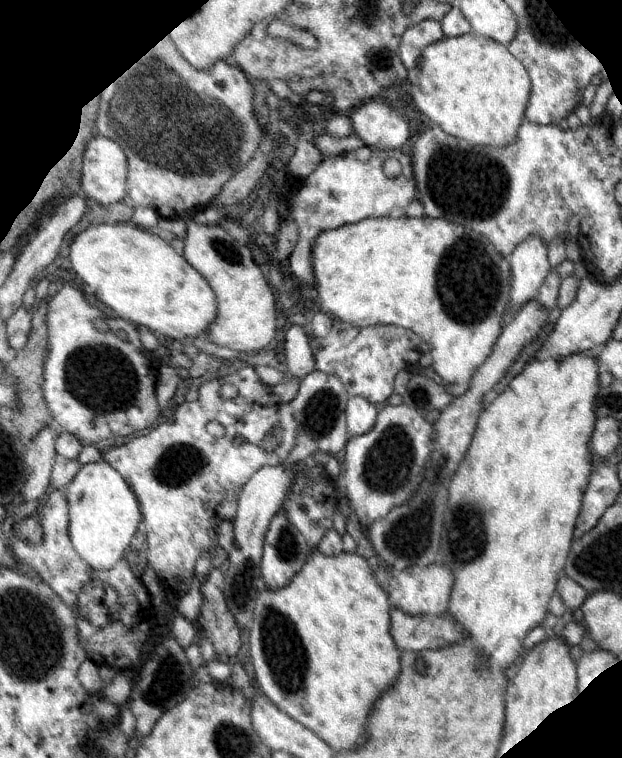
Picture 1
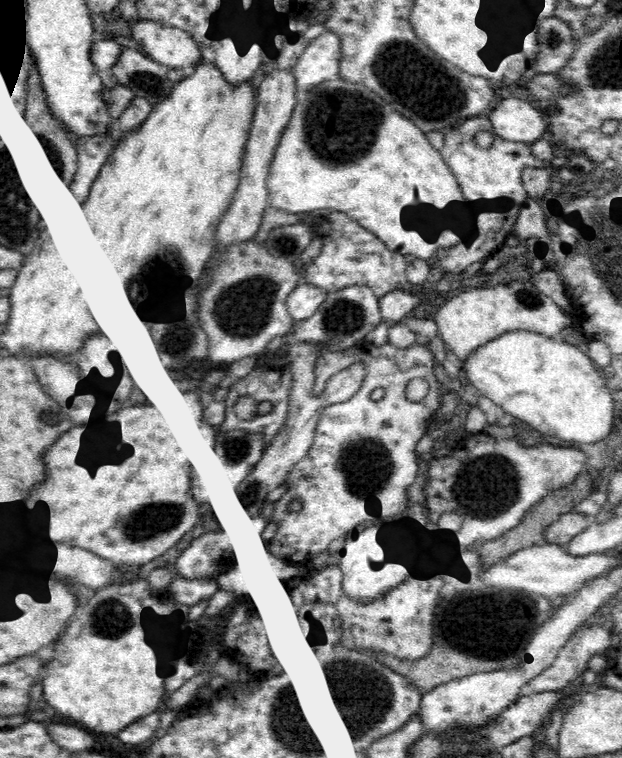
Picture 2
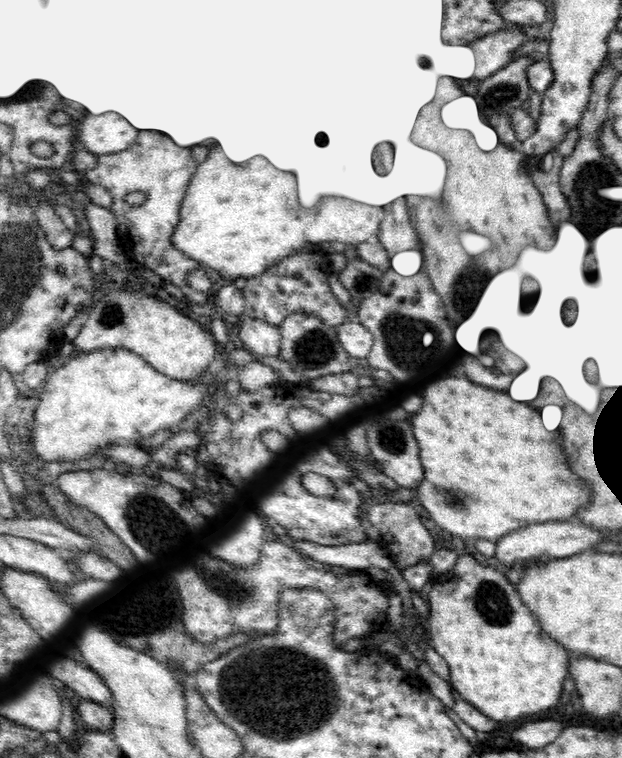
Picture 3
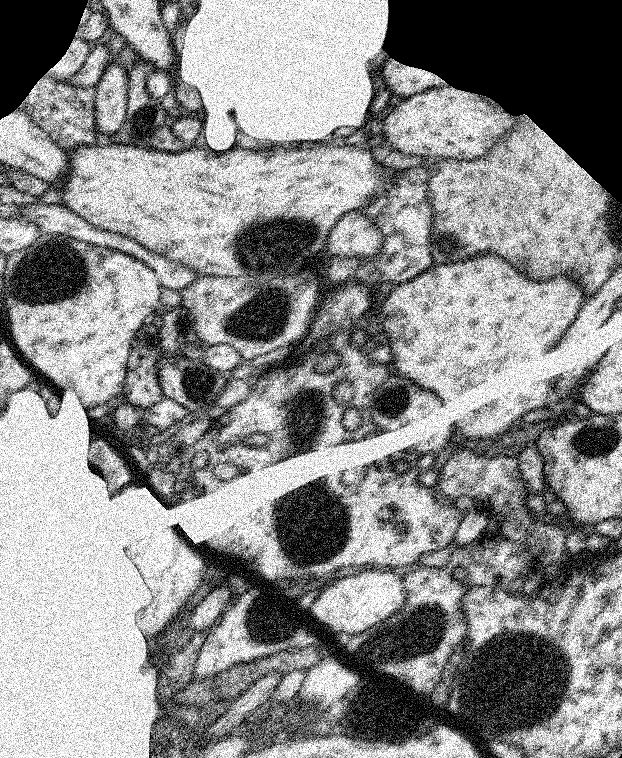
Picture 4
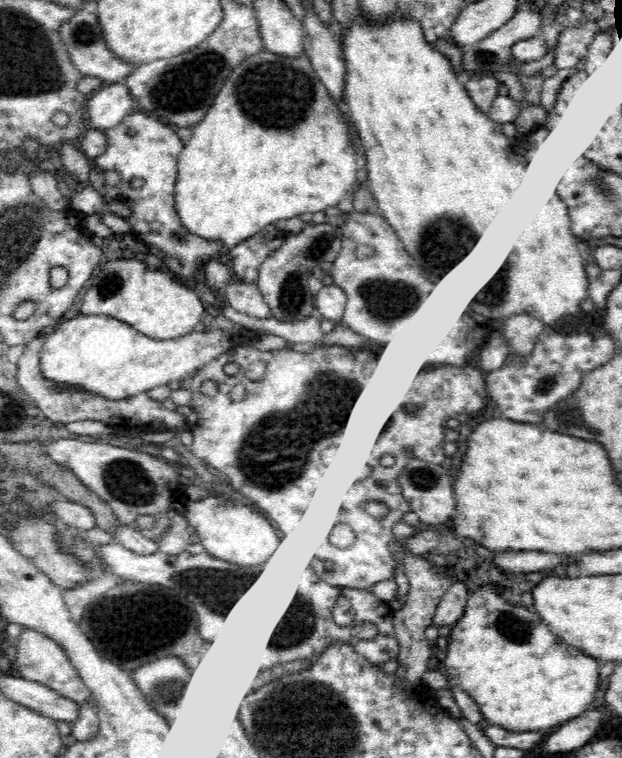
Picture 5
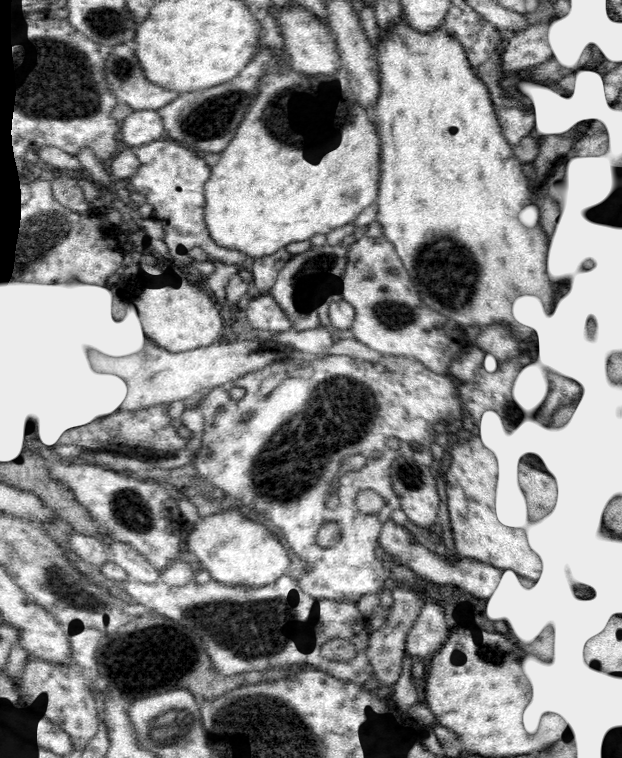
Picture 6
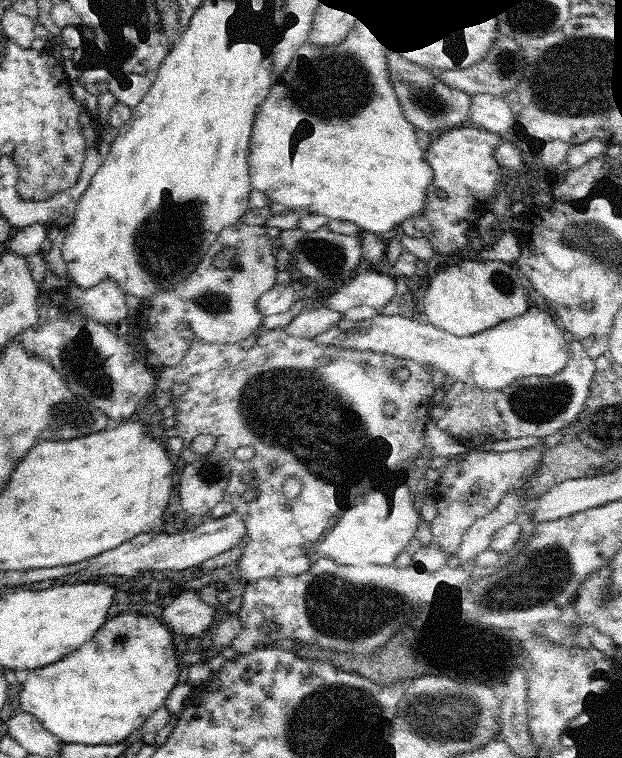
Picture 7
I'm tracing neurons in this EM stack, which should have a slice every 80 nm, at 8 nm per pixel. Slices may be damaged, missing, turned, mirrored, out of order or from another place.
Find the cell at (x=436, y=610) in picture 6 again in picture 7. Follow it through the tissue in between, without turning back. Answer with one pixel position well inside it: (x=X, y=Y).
(x=185, y=614)

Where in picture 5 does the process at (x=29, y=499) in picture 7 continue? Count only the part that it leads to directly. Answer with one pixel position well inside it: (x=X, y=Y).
(x=519, y=489)

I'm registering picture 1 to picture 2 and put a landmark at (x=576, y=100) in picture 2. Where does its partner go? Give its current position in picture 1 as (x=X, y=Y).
(x=367, y=68)

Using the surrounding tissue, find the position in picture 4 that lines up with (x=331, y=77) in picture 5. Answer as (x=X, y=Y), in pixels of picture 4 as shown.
(x=64, y=224)

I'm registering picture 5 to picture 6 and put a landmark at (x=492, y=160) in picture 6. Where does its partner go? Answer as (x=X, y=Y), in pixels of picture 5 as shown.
(x=469, y=128)

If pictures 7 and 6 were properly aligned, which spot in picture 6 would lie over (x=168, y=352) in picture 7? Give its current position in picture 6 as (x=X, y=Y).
(x=441, y=365)

